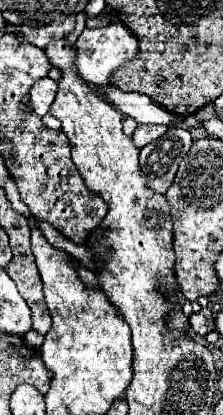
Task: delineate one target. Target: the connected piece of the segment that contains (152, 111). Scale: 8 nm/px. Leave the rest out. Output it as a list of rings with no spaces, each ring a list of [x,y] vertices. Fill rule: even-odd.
[[[102,87],[100,89],[106,99],[126,117],[136,119],[138,123],[162,123],[162,125],[170,125],[174,121],[174,113],[168,113],[166,109],[162,109],[160,105],[156,105],[150,97],[142,95],[142,93],[126,93],[120,91],[118,87]]]

